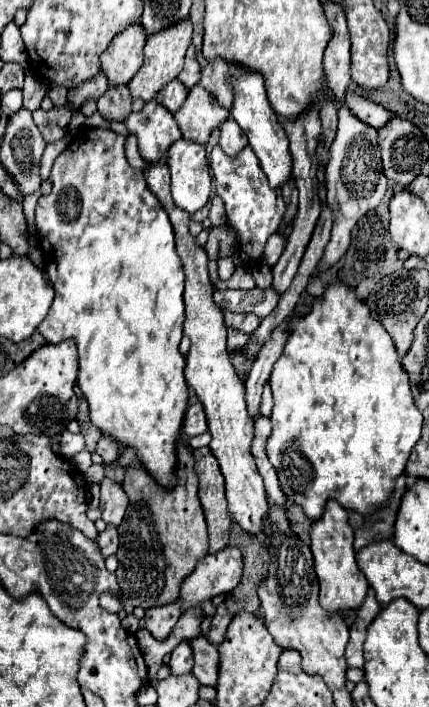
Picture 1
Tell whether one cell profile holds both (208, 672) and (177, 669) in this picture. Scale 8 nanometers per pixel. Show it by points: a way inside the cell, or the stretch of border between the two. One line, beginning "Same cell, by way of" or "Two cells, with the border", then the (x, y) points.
Two cells, with the border (189, 640), (190, 647), (192, 647), (194, 660), (194, 666), (192, 667), (191, 672)

